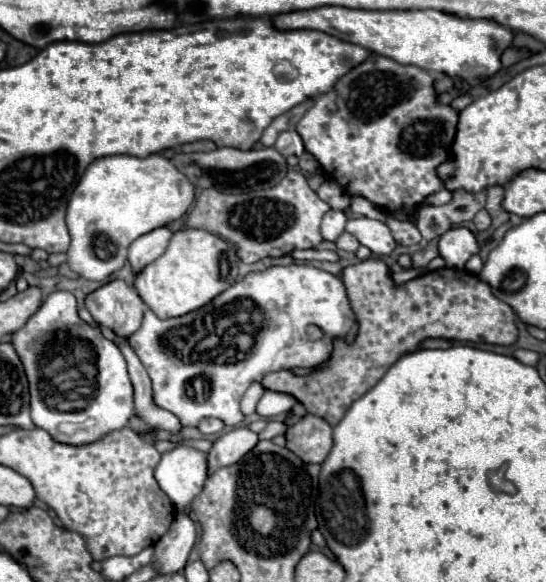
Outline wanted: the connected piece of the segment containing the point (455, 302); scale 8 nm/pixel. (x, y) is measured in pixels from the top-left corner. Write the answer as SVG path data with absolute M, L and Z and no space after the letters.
M367 259L357 265L347 267L341 279L347 285L349 301L359 321L359 335L355 343L347 345L341 339L335 341L331 359L325 361L321 369L313 375L295 377L289 371L277 371L277 373L269 373L261 381L265 389L293 395L307 409L307 413L325 419L331 427L335 427L343 419L349 405L357 401L363 393L367 393L401 355L417 351L419 343L425 341L427 337L439 337L439 339L451 339L451 341L471 341L471 343L493 343L493 345L513 345L517 341L517 325L515 325L513 309L507 303L499 301L491 293L491 287L479 281L479 277L469 271L443 267L443 269L425 273L421 277L415 277L401 287L395 287L387 265L381 259Z

